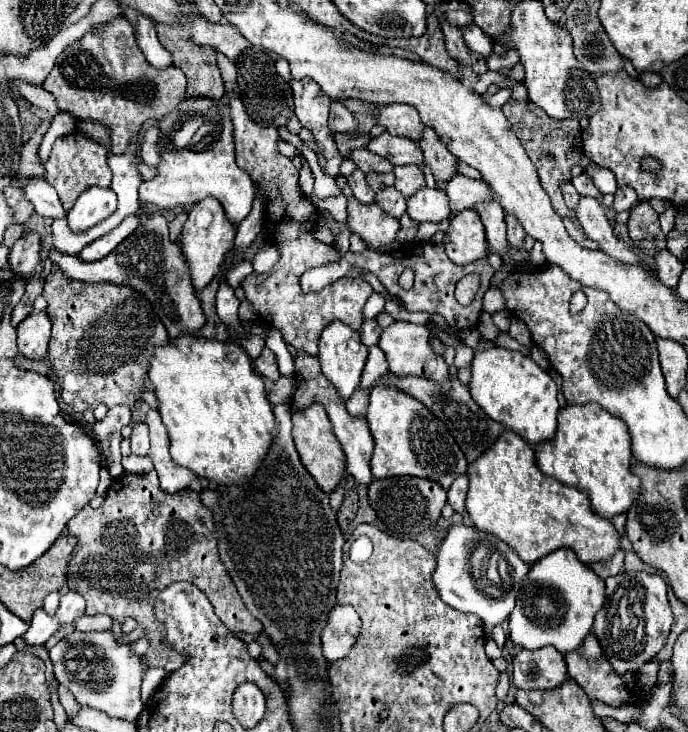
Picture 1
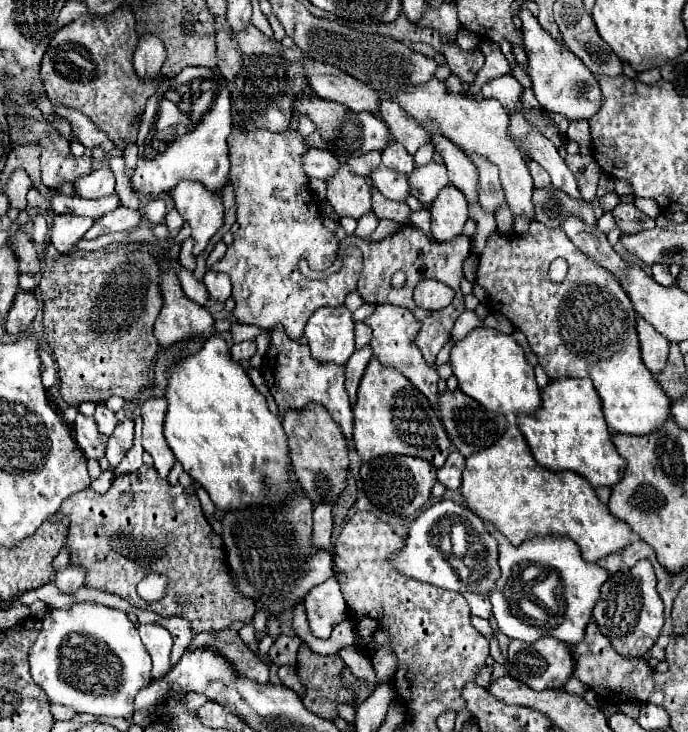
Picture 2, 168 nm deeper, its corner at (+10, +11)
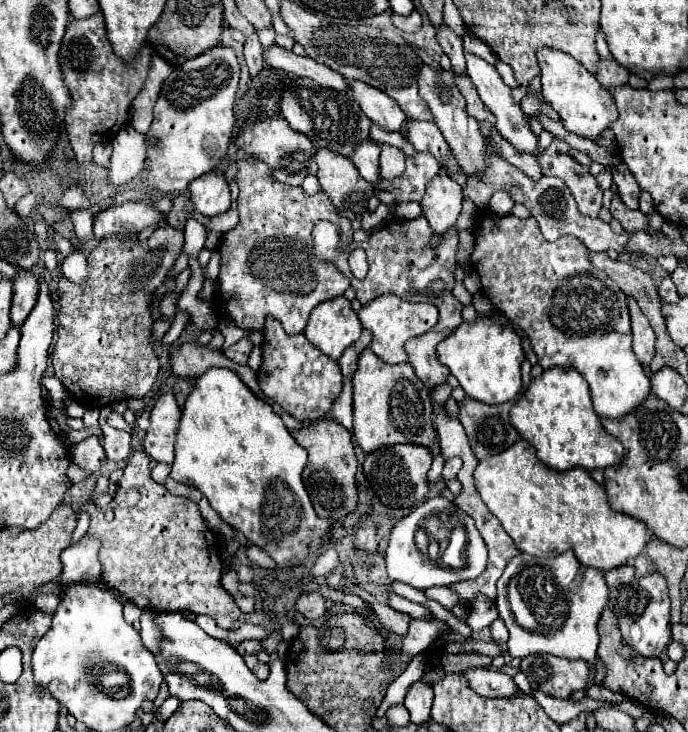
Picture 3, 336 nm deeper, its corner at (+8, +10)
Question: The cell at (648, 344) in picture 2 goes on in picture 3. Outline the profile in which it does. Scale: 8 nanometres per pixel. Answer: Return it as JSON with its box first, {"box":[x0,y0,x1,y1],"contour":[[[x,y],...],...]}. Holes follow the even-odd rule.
{"box":[628,299,656,367],"contour":[[[628,299],[628,309],[630,309],[630,317],[632,317],[632,335],[634,335],[634,353],[638,357],[638,361],[648,367],[654,353],[656,353],[656,335],[654,329],[650,327],[646,315],[640,311],[638,303],[632,299]]]}

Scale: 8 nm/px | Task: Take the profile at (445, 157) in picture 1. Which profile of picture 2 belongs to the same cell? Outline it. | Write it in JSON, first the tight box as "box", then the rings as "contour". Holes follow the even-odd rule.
{"box":[380,98,430,154],"contour":[[[382,98],[380,102],[380,118],[384,120],[384,124],[388,124],[392,138],[400,142],[410,154],[414,154],[422,144],[430,140],[428,130],[422,128],[422,124],[416,124],[416,120],[412,120],[412,116],[404,112],[404,108],[388,98]]]}

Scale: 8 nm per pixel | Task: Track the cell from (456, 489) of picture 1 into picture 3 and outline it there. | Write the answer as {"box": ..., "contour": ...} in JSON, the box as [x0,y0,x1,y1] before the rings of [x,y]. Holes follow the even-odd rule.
{"box":[442,457,462,481],"contour":[[[452,457],[452,459],[448,459],[448,461],[446,461],[446,465],[444,465],[444,471],[442,471],[444,481],[456,479],[456,475],[458,475],[460,467],[462,467],[462,459],[460,459],[460,457]]]}

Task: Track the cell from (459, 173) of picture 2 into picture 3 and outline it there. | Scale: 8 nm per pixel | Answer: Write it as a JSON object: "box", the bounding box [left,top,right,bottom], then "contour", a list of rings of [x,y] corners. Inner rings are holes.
{"box":[408,121,450,163],"contour":[[[410,121],[408,141],[414,145],[416,151],[426,151],[434,155],[440,163],[450,161],[450,145],[446,143],[442,131],[434,121]]]}

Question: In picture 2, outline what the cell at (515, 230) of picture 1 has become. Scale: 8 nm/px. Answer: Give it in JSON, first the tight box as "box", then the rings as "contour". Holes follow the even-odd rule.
{"box":[470,156,504,212],"contour":[[[470,156],[470,160],[476,164],[480,180],[478,202],[486,212],[496,212],[496,208],[504,202],[504,190],[498,178],[498,168],[488,160],[484,160],[482,156]]]}

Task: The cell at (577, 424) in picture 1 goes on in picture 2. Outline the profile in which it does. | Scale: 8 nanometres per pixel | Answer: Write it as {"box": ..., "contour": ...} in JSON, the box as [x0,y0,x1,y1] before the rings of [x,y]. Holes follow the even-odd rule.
{"box":[518,378,626,488],"contour":[[[564,378],[564,380],[550,380],[548,386],[544,390],[540,390],[542,396],[542,404],[540,408],[532,414],[532,416],[518,416],[518,428],[524,434],[534,460],[548,468],[548,470],[574,470],[580,476],[584,476],[594,488],[598,486],[614,486],[620,478],[622,478],[622,470],[626,470],[626,462],[624,458],[616,452],[612,440],[610,440],[610,432],[600,408],[600,396],[594,392],[592,380],[588,378]]]}

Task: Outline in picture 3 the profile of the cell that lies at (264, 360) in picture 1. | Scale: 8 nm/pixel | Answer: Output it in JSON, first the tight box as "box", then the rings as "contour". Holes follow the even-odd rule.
{"box":[226,339,252,365],"contour":[[[240,339],[236,345],[226,349],[226,357],[230,357],[232,361],[236,361],[240,365],[246,365],[246,361],[250,357],[250,351],[252,351],[252,343],[248,339]]]}

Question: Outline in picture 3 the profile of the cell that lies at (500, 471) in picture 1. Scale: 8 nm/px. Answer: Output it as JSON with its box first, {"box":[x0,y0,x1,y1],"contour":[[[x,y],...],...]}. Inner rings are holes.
{"box":[474,439,650,571],"contour":[[[518,439],[514,445],[510,445],[502,453],[482,459],[474,471],[474,481],[476,481],[478,495],[482,497],[490,513],[500,519],[504,531],[512,537],[516,547],[528,555],[554,557],[556,553],[564,553],[572,549],[582,565],[594,567],[598,571],[610,571],[634,559],[644,549],[646,541],[650,539],[650,531],[644,523],[610,509],[604,487],[600,487],[590,477],[588,471],[570,469],[570,471],[558,473],[546,467],[542,461],[538,461],[534,447],[524,439]]]}

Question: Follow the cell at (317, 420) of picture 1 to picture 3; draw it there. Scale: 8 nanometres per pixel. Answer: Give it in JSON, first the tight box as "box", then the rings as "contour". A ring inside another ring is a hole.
{"box":[292,419,356,519],"contour":[[[318,419],[302,429],[292,429],[292,437],[308,451],[308,463],[302,473],[304,487],[312,499],[314,511],[326,519],[344,519],[356,509],[356,455],[350,431],[334,419]]]}

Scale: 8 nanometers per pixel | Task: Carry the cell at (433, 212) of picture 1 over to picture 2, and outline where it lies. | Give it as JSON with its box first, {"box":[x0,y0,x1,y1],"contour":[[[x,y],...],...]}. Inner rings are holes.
{"box":[368,164,410,202],"contour":[[[382,164],[378,168],[374,168],[368,178],[370,178],[372,186],[378,188],[390,200],[404,202],[406,196],[410,196],[410,186],[408,186],[406,176],[400,172],[392,172],[392,170],[384,168]]]}

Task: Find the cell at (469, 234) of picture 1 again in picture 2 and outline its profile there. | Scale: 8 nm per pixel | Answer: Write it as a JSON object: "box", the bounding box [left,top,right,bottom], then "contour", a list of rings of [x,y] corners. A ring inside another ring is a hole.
{"box":[430,188,468,242],"contour":[[[442,188],[436,200],[430,204],[432,234],[438,242],[448,242],[462,234],[462,226],[468,220],[468,202],[458,188]]]}

